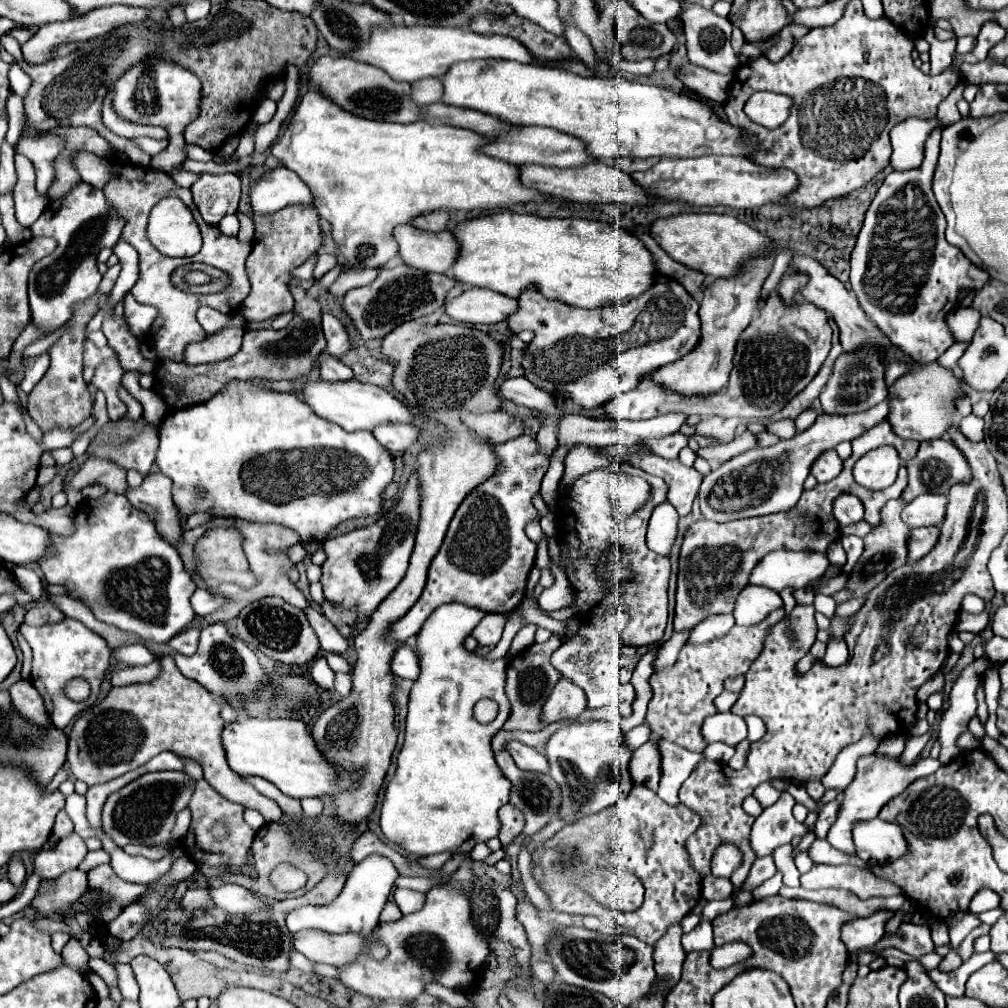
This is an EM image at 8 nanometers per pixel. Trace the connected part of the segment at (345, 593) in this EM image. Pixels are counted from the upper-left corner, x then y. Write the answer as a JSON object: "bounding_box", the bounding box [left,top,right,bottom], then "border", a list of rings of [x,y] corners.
{"bounding_box":[320,475,418,625],"border":[[[412,475],[400,495],[398,505],[392,511],[386,511],[376,523],[368,527],[340,537],[330,537],[322,543],[322,549],[326,553],[320,579],[324,587],[324,597],[342,605],[344,609],[356,609],[358,625],[366,623],[376,607],[386,599],[386,595],[390,595],[404,579],[418,527],[418,505],[418,477]]]}

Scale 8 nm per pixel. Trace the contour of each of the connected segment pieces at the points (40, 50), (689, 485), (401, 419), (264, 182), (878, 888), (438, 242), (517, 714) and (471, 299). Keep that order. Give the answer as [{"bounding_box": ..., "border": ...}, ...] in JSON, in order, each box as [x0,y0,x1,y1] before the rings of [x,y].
[{"bounding_box":[22,5,148,63],"border":[[[110,5],[110,7],[100,7],[100,9],[94,9],[82,17],[76,17],[72,21],[64,21],[64,23],[50,23],[50,25],[44,25],[40,27],[34,37],[22,45],[22,53],[24,53],[24,59],[28,63],[44,63],[48,61],[50,53],[54,51],[54,47],[58,47],[60,43],[74,43],[74,41],[88,41],[88,39],[94,39],[94,37],[100,37],[100,35],[106,35],[110,33],[112,29],[118,29],[122,25],[134,25],[134,23],[142,23],[144,19],[148,19],[148,9],[142,9],[142,7],[128,7],[128,5]]]},{"bounding_box":[624,453,702,515],"border":[[[636,453],[624,457],[626,463],[644,469],[646,473],[662,477],[668,485],[668,501],[678,511],[678,515],[688,515],[692,509],[692,501],[698,495],[698,487],[702,483],[702,475],[694,467],[682,465],[678,459],[670,461],[660,455]]]},{"bounding_box":[302,379,416,431],"border":[[[356,379],[340,383],[326,383],[326,381],[306,383],[306,387],[302,389],[302,399],[316,411],[316,415],[338,423],[346,431],[374,431],[382,423],[416,425],[416,419],[410,413],[410,409],[402,401],[398,401],[390,391]]]},{"bounding_box":[250,167,312,215],"border":[[[286,167],[266,173],[258,183],[252,185],[250,197],[256,215],[270,215],[292,203],[312,207],[312,193],[308,191],[306,183],[302,183],[302,179]]]},{"bounding_box":[800,865,902,899],"border":[[[814,865],[806,875],[800,877],[804,889],[848,889],[860,899],[870,897],[892,897],[902,895],[902,889],[890,881],[878,879],[872,871],[862,871],[852,865]]]},{"bounding_box":[394,225,458,273],"border":[[[398,225],[394,237],[406,265],[428,273],[446,273],[458,259],[458,243],[450,231],[430,233],[414,225]]]},{"bounding_box":[504,635,562,731],"border":[[[552,635],[546,643],[534,643],[526,651],[520,651],[510,659],[508,671],[506,671],[506,693],[512,703],[512,713],[504,725],[516,731],[540,731],[544,729],[544,723],[540,721],[542,705],[546,703],[552,687],[558,683],[560,673],[554,671],[550,663],[550,655],[562,645],[560,635]]]},{"bounding_box":[446,289,518,323],"border":[[[468,289],[446,303],[446,313],[460,323],[500,323],[518,307],[518,301],[490,289]]]}]

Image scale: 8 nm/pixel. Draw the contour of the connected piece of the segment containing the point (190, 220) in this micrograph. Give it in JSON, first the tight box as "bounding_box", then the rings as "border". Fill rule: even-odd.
{"bounding_box":[146,198,202,257],"border":[[[164,198],[152,207],[146,233],[150,243],[168,257],[190,257],[202,247],[198,223],[178,198]]]}

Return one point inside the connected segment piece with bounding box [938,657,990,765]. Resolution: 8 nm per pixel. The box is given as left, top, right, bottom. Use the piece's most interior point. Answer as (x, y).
(955, 720)

